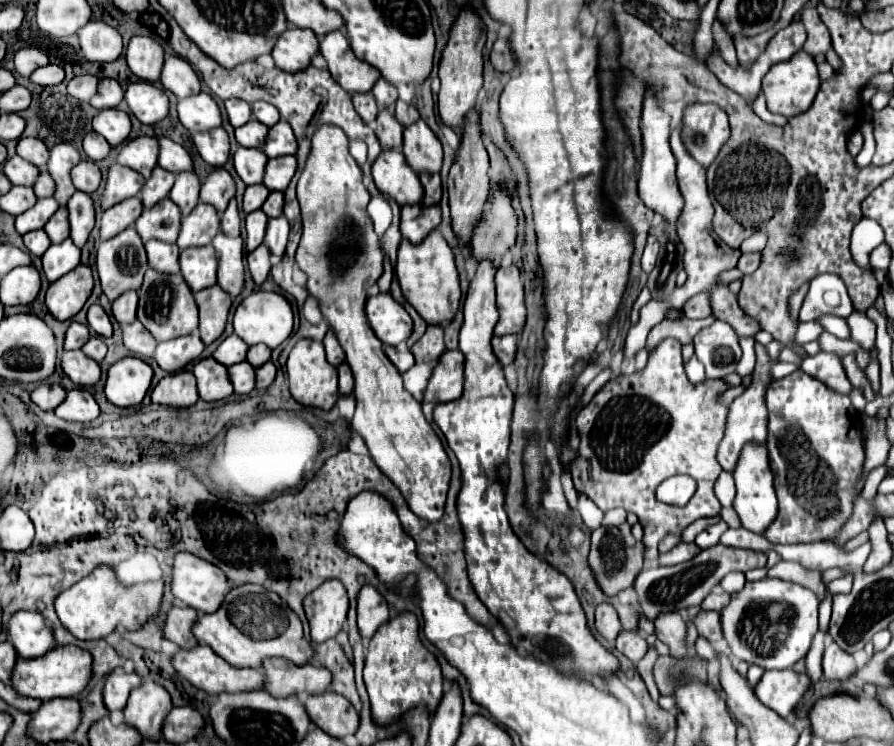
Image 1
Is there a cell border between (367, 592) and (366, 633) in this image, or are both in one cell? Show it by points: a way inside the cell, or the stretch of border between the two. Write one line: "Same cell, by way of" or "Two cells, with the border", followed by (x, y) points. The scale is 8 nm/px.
Same cell, by way of (366, 613)

